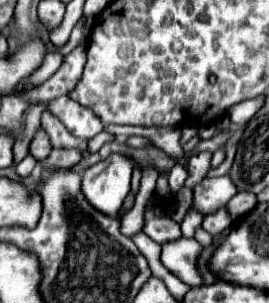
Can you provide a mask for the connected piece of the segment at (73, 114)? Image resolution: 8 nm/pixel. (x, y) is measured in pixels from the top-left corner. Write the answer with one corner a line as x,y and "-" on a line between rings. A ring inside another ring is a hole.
66,95
60,99
56,97
56,99
48,101
46,111
50,111
54,117
58,117
74,137
80,137
86,141
90,141
94,135
98,135
104,129
102,121
98,121
98,117
94,117
92,109
86,109
86,107
78,105
76,101
70,101
70,97
66,97

